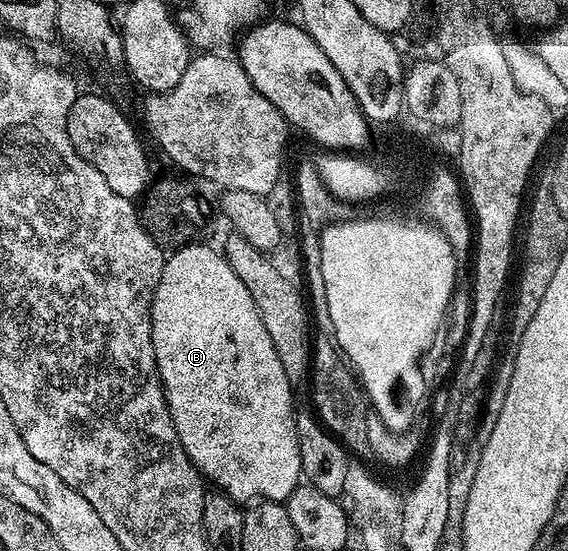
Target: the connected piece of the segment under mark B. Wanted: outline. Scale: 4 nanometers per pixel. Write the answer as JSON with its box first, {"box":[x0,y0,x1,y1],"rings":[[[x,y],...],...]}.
{"box":[150,242,303,502],"rings":[[[206,242],[185,244],[183,248],[175,248],[166,256],[166,265],[160,274],[160,282],[156,286],[152,298],[150,321],[152,322],[152,350],[156,354],[156,366],[160,374],[162,389],[166,395],[166,405],[170,411],[172,422],[176,426],[176,434],[180,434],[180,442],[195,468],[215,489],[228,493],[233,500],[254,502],[261,498],[285,502],[292,494],[292,490],[298,487],[303,479],[300,446],[294,425],[296,415],[296,407],[294,408],[295,389],[290,383],[288,374],[284,374],[284,366],[280,366],[276,346],[272,344],[271,335],[268,334],[263,322],[261,322],[256,303],[248,294],[247,287],[244,286],[243,282],[240,282],[240,278],[236,276],[232,266],[229,265],[217,247],[216,249],[209,248]]]}

